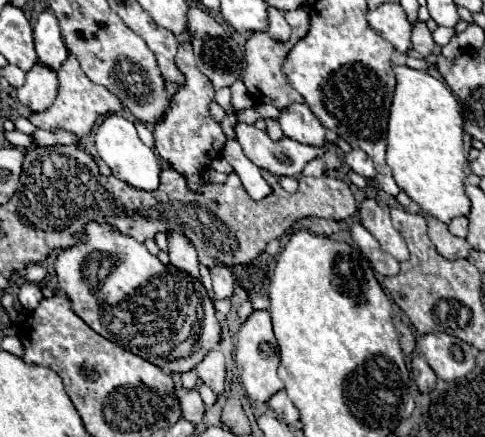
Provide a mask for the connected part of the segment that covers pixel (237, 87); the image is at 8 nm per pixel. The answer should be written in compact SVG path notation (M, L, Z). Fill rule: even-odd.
M236 80L232 84L232 114L238 114L240 110L246 110L254 104L254 100L250 98L248 90L244 90L244 82Z

